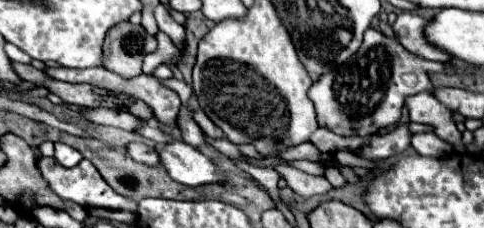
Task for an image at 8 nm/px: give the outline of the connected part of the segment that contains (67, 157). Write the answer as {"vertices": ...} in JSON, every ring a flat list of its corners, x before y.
{"vertices":[[55,143,55,159,63,165,63,167,75,167,83,157,79,151,75,151,73,147,65,145,65,143]]}

